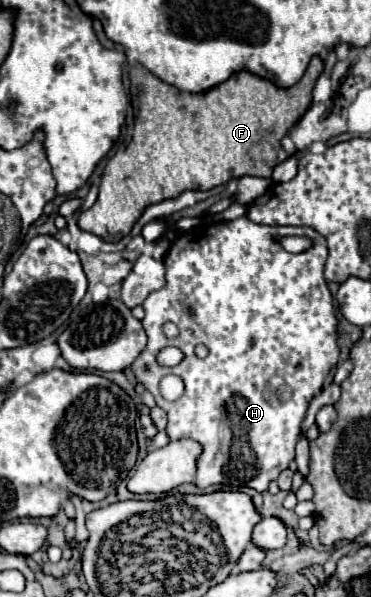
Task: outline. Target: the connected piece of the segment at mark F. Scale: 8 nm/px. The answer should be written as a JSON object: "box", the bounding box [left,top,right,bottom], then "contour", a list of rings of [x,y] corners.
{"box":[78,57,324,243],"contour":[[[312,57],[304,77],[294,87],[288,89],[280,89],[272,81],[262,79],[250,71],[238,71],[228,81],[208,91],[186,93],[186,91],[178,91],[174,85],[164,83],[140,63],[130,63],[129,93],[131,98],[140,103],[134,123],[136,131],[132,135],[132,141],[126,145],[126,149],[114,153],[114,157],[108,159],[102,173],[98,199],[88,211],[80,213],[78,227],[82,231],[90,231],[98,235],[108,243],[116,243],[130,233],[132,225],[142,215],[144,207],[148,207],[150,203],[178,197],[186,189],[206,191],[216,185],[228,183],[232,177],[256,175],[256,177],[270,179],[272,169],[284,159],[284,149],[280,145],[280,139],[310,107],[312,89],[322,69],[324,69],[322,59]]]}

